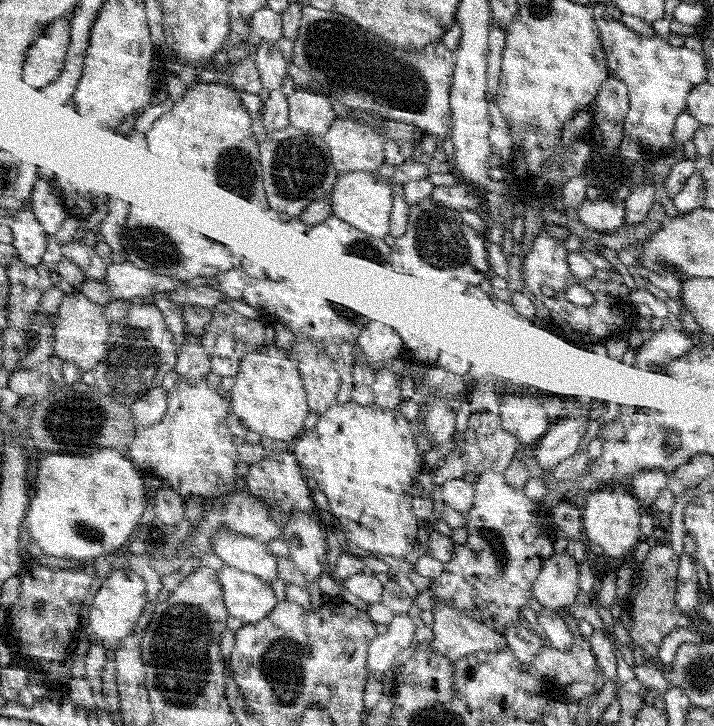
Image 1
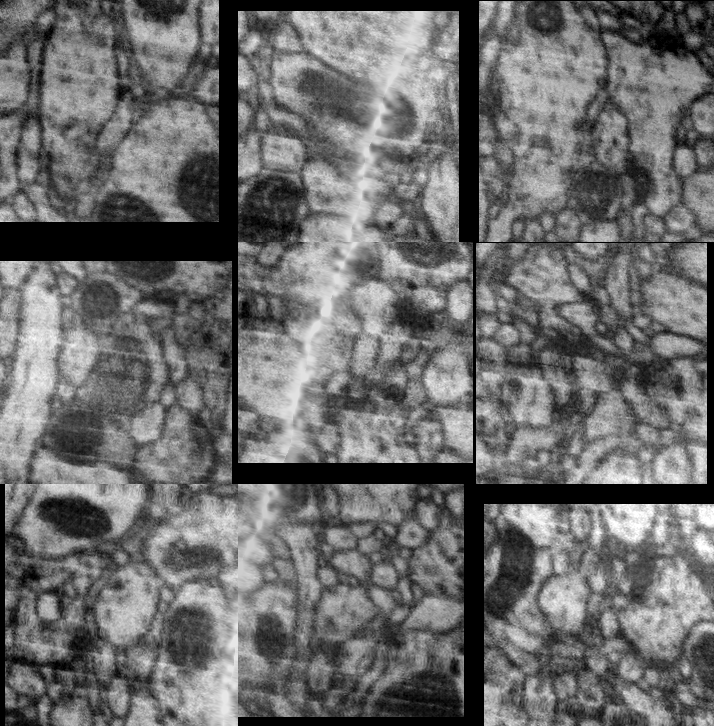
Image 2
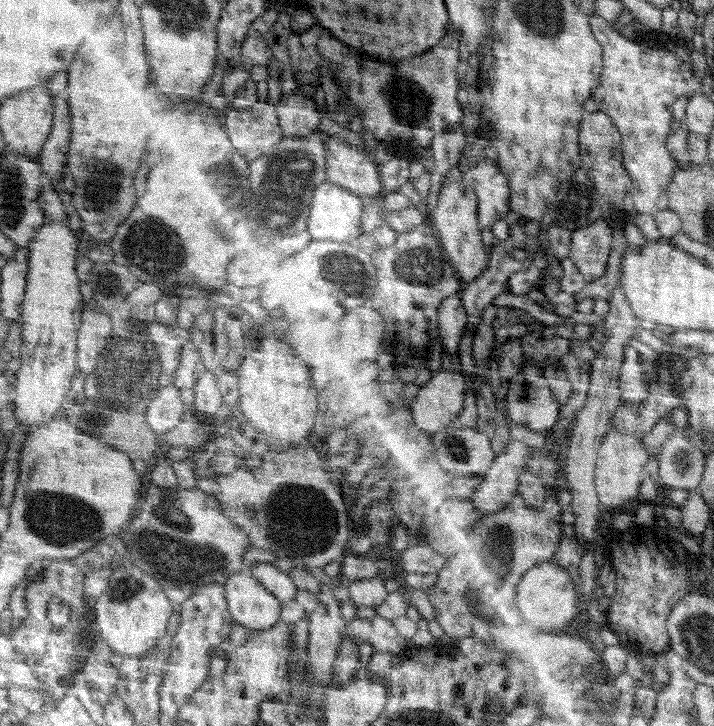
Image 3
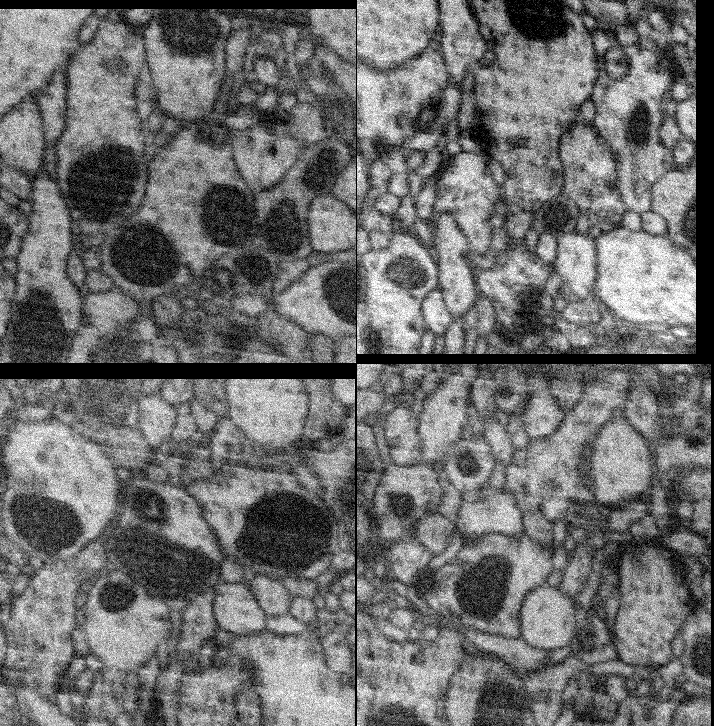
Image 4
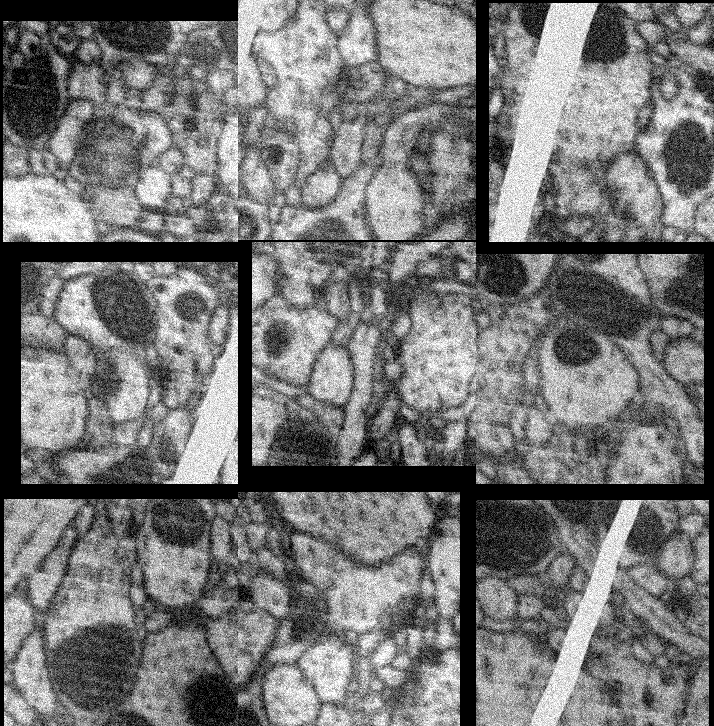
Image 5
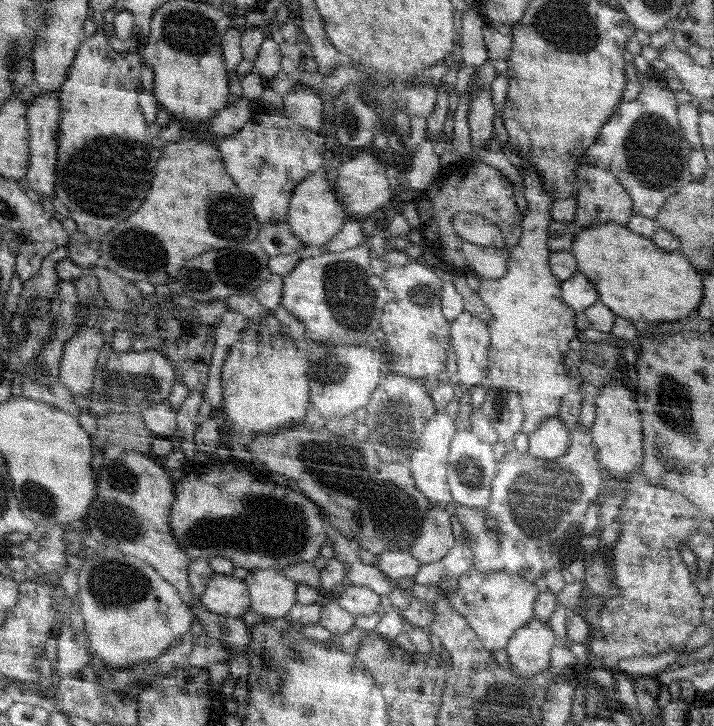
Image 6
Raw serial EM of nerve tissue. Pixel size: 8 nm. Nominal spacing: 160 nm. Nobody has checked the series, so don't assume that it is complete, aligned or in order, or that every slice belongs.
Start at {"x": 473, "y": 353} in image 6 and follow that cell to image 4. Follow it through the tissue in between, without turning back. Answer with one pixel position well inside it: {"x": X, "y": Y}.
{"x": 457, "y": 281}

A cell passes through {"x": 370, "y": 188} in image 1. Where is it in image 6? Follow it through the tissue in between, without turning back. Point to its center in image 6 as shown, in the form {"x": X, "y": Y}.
{"x": 314, "y": 214}

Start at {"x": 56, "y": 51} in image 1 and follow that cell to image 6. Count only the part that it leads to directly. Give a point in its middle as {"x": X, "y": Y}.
{"x": 7, "y": 135}

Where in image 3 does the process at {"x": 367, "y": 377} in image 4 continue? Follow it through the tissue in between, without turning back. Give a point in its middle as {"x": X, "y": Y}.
{"x": 363, "y": 338}

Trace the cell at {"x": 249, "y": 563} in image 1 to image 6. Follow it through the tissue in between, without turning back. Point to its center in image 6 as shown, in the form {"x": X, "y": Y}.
{"x": 273, "y": 594}

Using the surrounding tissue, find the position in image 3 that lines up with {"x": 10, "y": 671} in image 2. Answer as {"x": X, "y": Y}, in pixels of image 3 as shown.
{"x": 15, "y": 673}

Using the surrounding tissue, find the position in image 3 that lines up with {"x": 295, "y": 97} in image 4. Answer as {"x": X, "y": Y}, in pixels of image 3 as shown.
{"x": 290, "y": 79}

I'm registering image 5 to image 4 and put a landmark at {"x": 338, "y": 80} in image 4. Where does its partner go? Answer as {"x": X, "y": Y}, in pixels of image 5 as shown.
{"x": 302, "y": 555}

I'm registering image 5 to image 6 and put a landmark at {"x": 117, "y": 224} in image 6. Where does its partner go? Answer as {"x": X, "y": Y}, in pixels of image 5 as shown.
{"x": 104, "y": 717}

